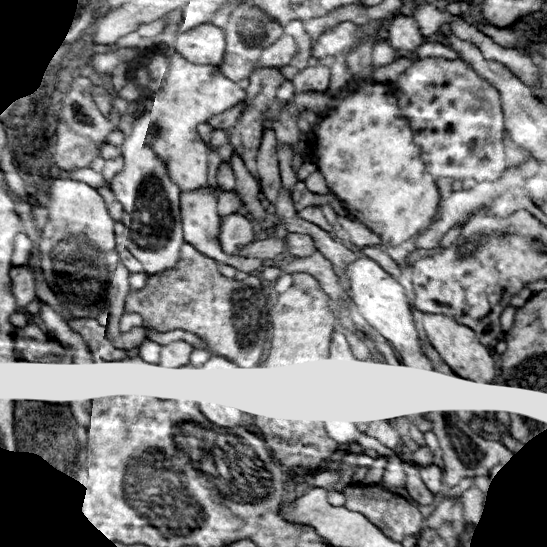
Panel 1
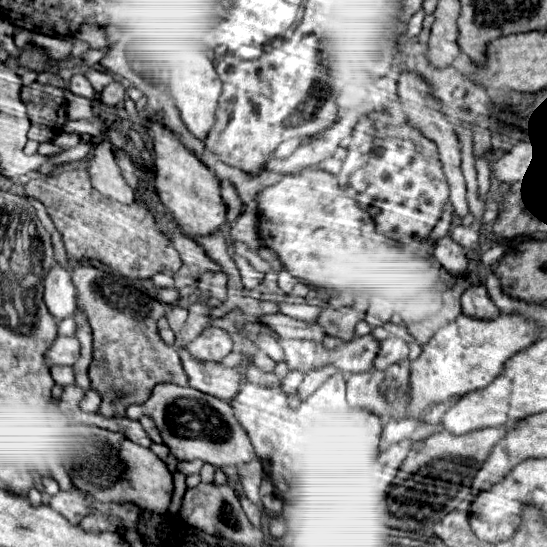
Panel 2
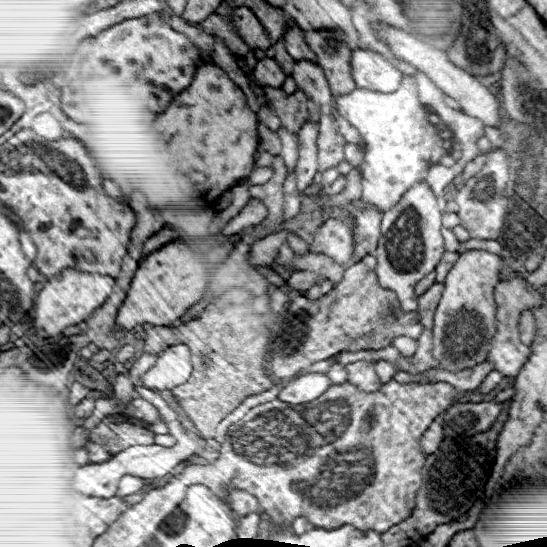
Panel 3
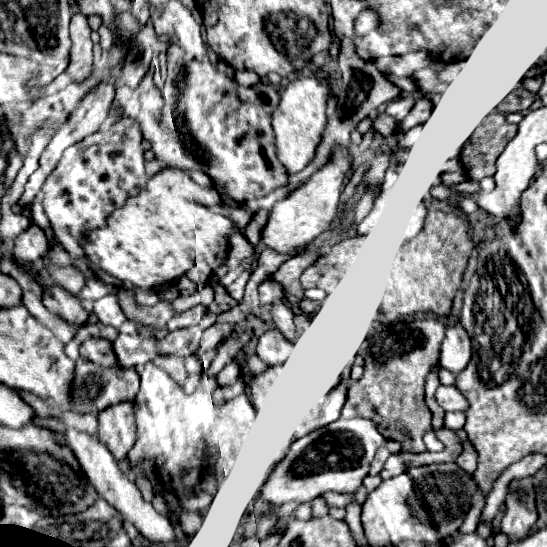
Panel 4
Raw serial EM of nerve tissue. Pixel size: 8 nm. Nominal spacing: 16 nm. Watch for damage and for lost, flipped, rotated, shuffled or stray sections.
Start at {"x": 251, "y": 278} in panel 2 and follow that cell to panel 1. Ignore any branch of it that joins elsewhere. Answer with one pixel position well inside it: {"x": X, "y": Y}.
{"x": 312, "y": 213}

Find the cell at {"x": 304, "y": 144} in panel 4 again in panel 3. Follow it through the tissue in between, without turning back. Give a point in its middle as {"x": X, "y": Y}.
{"x": 66, "y": 299}

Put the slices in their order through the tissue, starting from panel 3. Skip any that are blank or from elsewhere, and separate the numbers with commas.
3, 2, 4, 1

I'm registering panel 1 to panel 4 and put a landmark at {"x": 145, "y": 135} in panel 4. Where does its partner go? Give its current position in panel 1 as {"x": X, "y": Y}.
{"x": 477, "y": 186}

